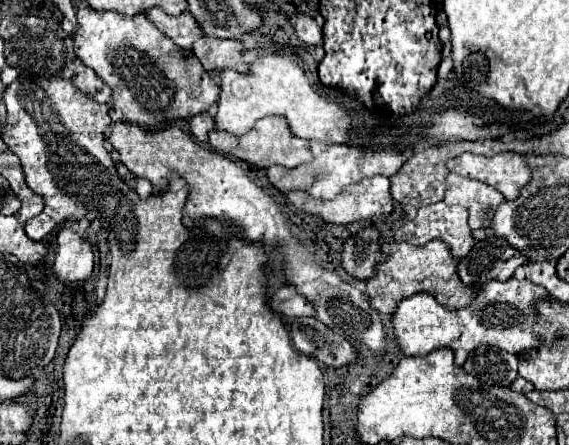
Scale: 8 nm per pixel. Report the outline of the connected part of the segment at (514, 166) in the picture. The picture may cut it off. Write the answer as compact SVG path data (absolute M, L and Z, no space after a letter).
M463 153L449 159L447 167L451 173L497 187L507 201L515 201L519 189L531 179L527 161L517 153L497 153L493 157Z

